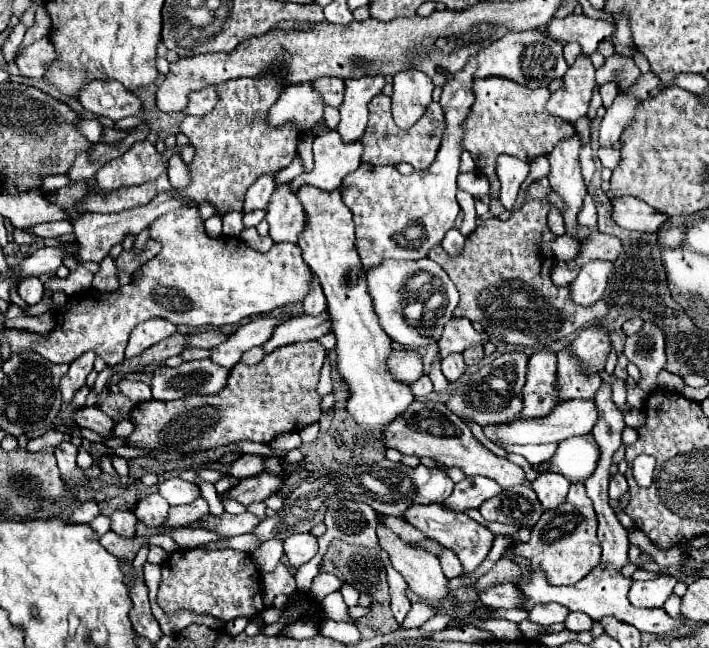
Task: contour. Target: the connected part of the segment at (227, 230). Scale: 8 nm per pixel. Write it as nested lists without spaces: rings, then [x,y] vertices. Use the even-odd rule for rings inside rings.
[[[228,212],[222,214],[222,226],[224,226],[224,234],[226,236],[234,236],[238,238],[242,232],[242,212]]]

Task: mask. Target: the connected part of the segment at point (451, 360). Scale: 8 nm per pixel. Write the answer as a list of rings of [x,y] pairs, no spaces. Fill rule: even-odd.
[[[450,354],[448,358],[442,360],[442,374],[450,384],[456,384],[462,380],[462,376],[466,374],[466,362],[462,358],[462,354]]]

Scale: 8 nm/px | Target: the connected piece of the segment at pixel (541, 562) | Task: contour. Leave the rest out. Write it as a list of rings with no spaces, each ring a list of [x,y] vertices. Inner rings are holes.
[[[574,482],[574,484],[570,484],[568,498],[560,506],[556,506],[556,510],[546,510],[542,514],[540,522],[532,528],[530,542],[528,544],[518,542],[514,548],[514,554],[528,558],[536,570],[546,572],[548,582],[554,586],[576,584],[600,562],[600,542],[596,536],[596,526],[598,526],[596,514],[594,514],[590,498],[586,496],[584,484]],[[556,516],[568,516],[568,526],[554,528],[552,520]],[[536,542],[538,542],[538,548],[536,548]]]

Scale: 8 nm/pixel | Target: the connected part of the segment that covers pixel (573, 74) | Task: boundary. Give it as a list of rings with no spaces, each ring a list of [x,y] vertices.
[[[580,54],[576,62],[566,70],[562,78],[562,86],[550,96],[548,112],[566,122],[576,122],[586,116],[592,92],[596,88],[594,82],[596,68],[590,62],[590,56]]]

